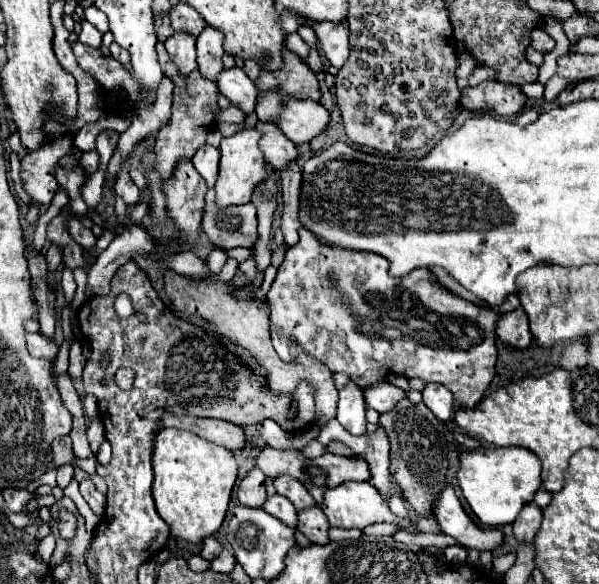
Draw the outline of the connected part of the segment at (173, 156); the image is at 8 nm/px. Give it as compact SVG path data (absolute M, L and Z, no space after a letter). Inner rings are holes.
M157 43L157 59L161 63L161 69L167 77L173 79L175 83L175 91L173 91L173 115L171 115L171 121L155 135L155 167L157 167L157 173L161 177L167 177L173 173L173 167L177 165L179 159L185 159L185 157L193 157L195 151L205 145L205 137L209 133L209 129L215 127L215 109L217 109L217 85L215 83L209 83L207 79L203 79L199 75L199 71L195 69L193 73L189 73L187 77L181 77L177 67L173 67L167 51L165 51L165 45L163 43Z

